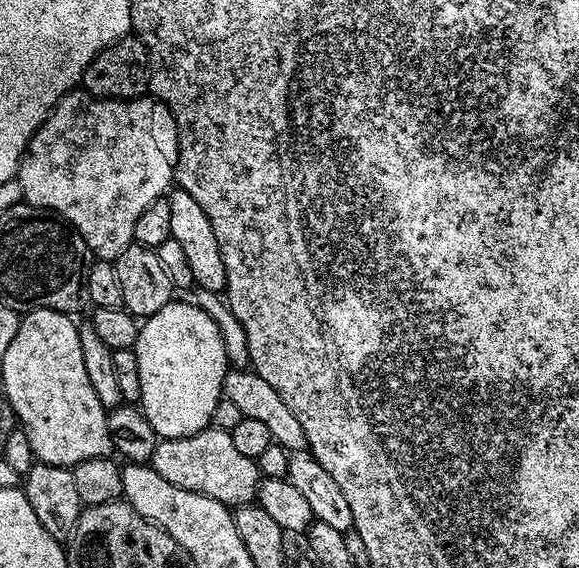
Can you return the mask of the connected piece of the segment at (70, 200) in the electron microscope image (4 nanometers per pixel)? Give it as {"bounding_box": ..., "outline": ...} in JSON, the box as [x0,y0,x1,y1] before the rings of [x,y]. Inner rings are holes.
{"bounding_box":[17,91,178,261],"outline":[[[71,91],[65,93],[57,105],[50,110],[49,116],[43,125],[32,135],[32,139],[26,144],[26,151],[22,154],[22,160],[18,162],[17,180],[22,188],[22,195],[27,205],[35,205],[41,209],[49,209],[50,212],[58,214],[66,224],[74,228],[84,239],[87,250],[97,260],[109,261],[118,260],[120,254],[134,241],[136,231],[136,219],[144,215],[144,211],[153,201],[159,200],[171,188],[176,177],[176,162],[178,160],[178,138],[165,132],[166,125],[158,118],[158,113],[163,112],[164,106],[161,101],[150,95],[135,97],[132,101],[108,101],[90,96],[85,91]]]}

